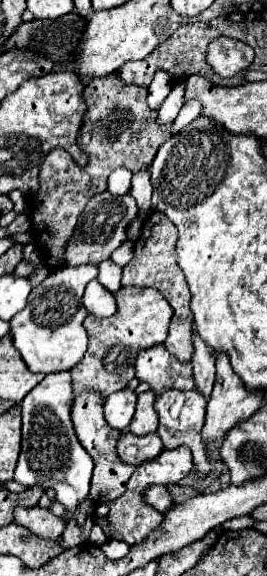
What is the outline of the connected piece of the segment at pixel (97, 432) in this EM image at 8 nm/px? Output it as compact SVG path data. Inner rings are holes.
M93 391L75 397L73 399L73 407L71 407L71 419L73 419L73 427L75 427L79 443L93 457L93 463L95 463L90 483L89 498L97 505L103 499L105 501L113 501L115 497L121 497L125 493L125 485L127 485L131 473L135 471L135 467L123 463L117 457L115 443L117 443L121 431L111 429L105 423L105 419L103 419L103 397L99 397L99 393L93 393Z

